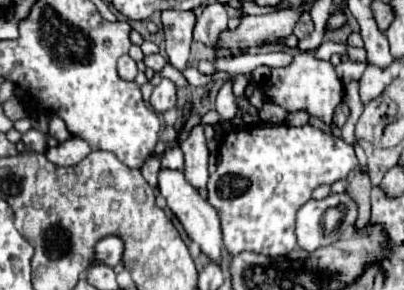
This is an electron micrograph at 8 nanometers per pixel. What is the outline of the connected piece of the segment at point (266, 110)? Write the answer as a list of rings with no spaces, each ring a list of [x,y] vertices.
[[[266,102],[262,106],[262,110],[260,110],[262,122],[268,122],[268,124],[280,124],[280,122],[284,122],[286,116],[288,116],[288,110],[278,106],[278,104],[274,104],[274,102]]]

